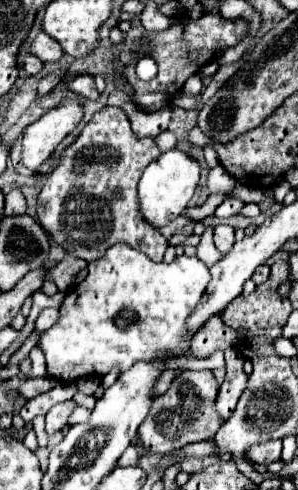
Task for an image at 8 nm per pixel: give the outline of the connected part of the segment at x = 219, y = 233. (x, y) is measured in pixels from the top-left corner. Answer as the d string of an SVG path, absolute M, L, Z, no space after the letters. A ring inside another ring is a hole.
M220 224L214 228L214 244L216 248L226 254L230 252L230 248L234 246L234 228L232 226L226 226L226 224Z

